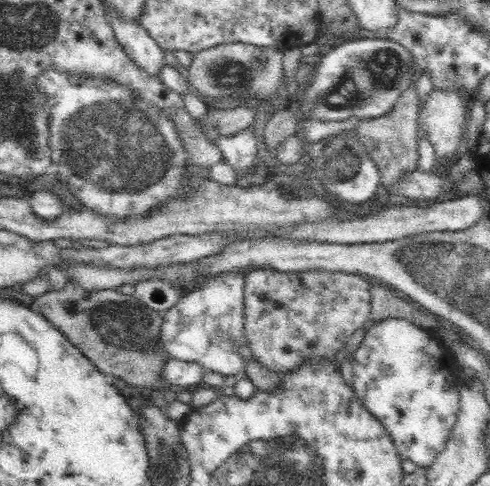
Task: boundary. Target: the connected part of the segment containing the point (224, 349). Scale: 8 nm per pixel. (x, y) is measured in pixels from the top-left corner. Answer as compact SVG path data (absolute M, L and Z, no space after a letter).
M222 272L222 274L206 274L206 276L202 276L202 282L198 283L196 287L193 288L192 291L187 292L186 294L182 294L182 297L179 301L164 312L163 315L163 324L161 329L161 342L159 346L157 346L157 352L159 354L163 354L165 359L176 359L178 361L186 361L186 362L196 362L200 364L204 370L211 371L215 373L220 373L227 376L246 376L245 373L245 355L248 354L247 344L244 339L243 334L243 297L244 297L244 275L242 272Z

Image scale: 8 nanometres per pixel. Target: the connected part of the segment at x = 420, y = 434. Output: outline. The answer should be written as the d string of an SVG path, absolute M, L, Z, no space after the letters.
M390 317L367 325L366 336L356 350L351 365L354 393L361 398L366 409L385 425L402 458L412 461L418 467L432 466L445 447L460 411L460 377L452 360L450 347L435 333L423 330L406 320Z

